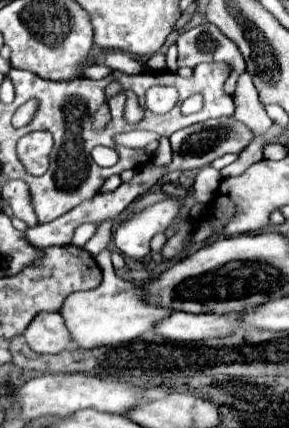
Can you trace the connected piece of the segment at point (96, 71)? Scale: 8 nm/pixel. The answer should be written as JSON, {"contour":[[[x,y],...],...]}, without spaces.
{"contour":[[[85,66],[81,70],[85,78],[105,78],[111,74],[111,68],[105,68],[105,66]]]}

